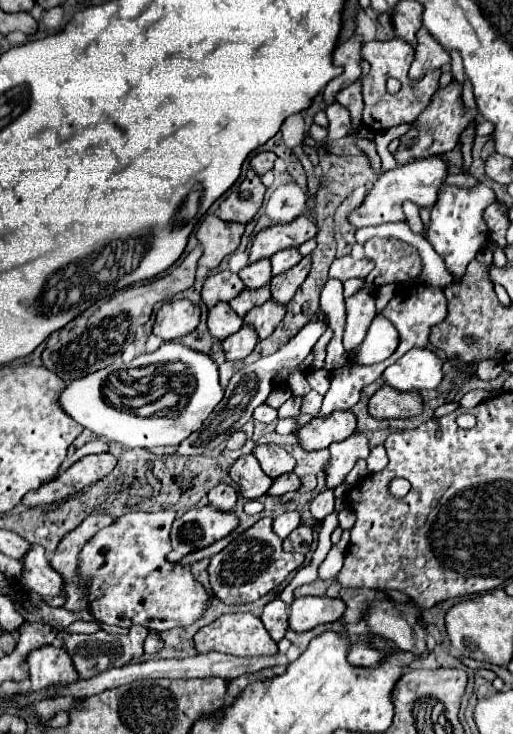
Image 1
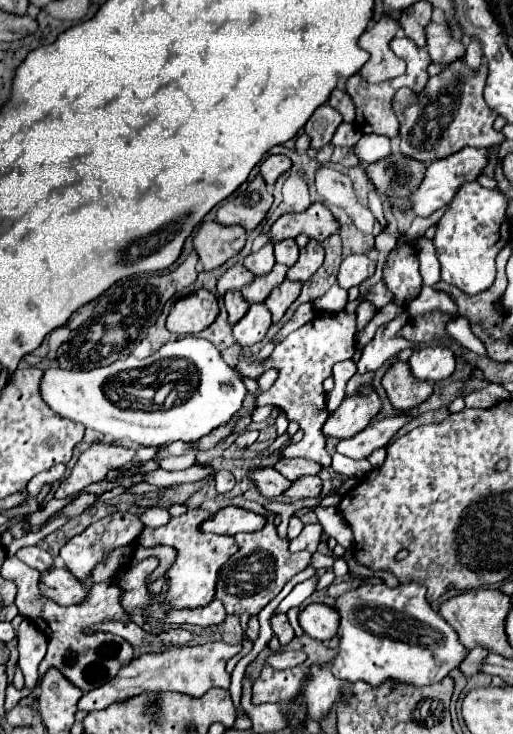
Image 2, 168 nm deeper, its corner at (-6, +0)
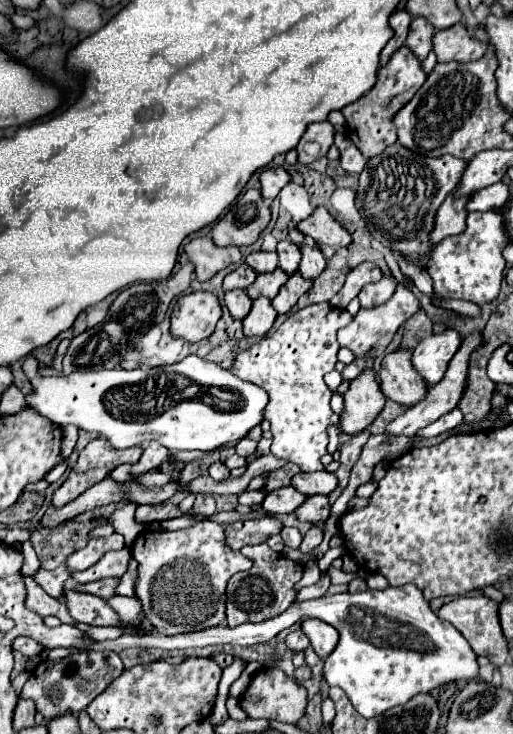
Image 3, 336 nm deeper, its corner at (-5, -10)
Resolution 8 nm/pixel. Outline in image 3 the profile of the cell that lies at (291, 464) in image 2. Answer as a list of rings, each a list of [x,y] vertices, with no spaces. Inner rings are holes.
[[[322,470],[322,472],[298,472],[292,476],[292,486],[300,490],[306,496],[314,494],[330,494],[336,488],[338,480],[334,474]]]

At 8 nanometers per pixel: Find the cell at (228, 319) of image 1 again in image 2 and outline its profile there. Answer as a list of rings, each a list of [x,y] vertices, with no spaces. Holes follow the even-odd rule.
[[[231,290],[231,292],[225,292],[225,308],[229,312],[229,322],[235,324],[241,316],[245,316],[249,302],[245,302],[245,298],[239,290]]]

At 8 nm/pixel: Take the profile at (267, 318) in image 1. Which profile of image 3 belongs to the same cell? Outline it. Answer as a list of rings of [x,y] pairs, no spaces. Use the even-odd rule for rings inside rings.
[[[292,274],[292,276],[288,278],[288,282],[280,288],[278,296],[272,300],[274,310],[276,310],[278,314],[286,314],[286,312],[298,302],[298,298],[300,298],[304,292],[308,292],[310,286],[312,286],[310,280],[304,280],[300,274]]]

